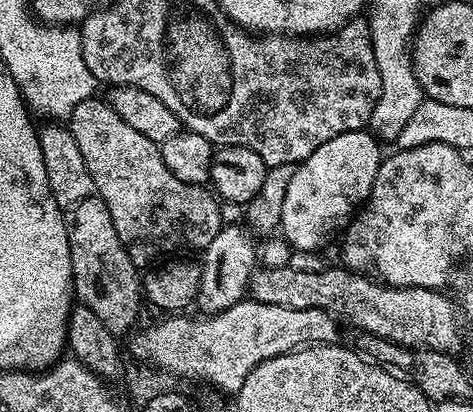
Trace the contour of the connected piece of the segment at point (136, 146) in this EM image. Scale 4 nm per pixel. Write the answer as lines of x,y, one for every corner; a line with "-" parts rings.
99,96
81,100
81,104
73,108
69,129
73,140
77,140
77,148
81,148
85,168
89,168
93,184
97,184
97,192
101,192
101,200
105,200
105,208
109,208
109,216
113,216
113,228
117,228
117,236
121,236
121,244
125,244
125,252
129,252
135,266
150,267
158,254
171,256
175,254
174,250
202,252
207,249
213,236
217,236
225,222
219,215
220,203
206,185
194,186
185,184
185,180
177,180
177,176
173,176
173,172
165,168
158,142
149,140
149,136
141,136
141,132
136,132
130,124
125,124
125,120
121,120
121,116
113,112
111,103

